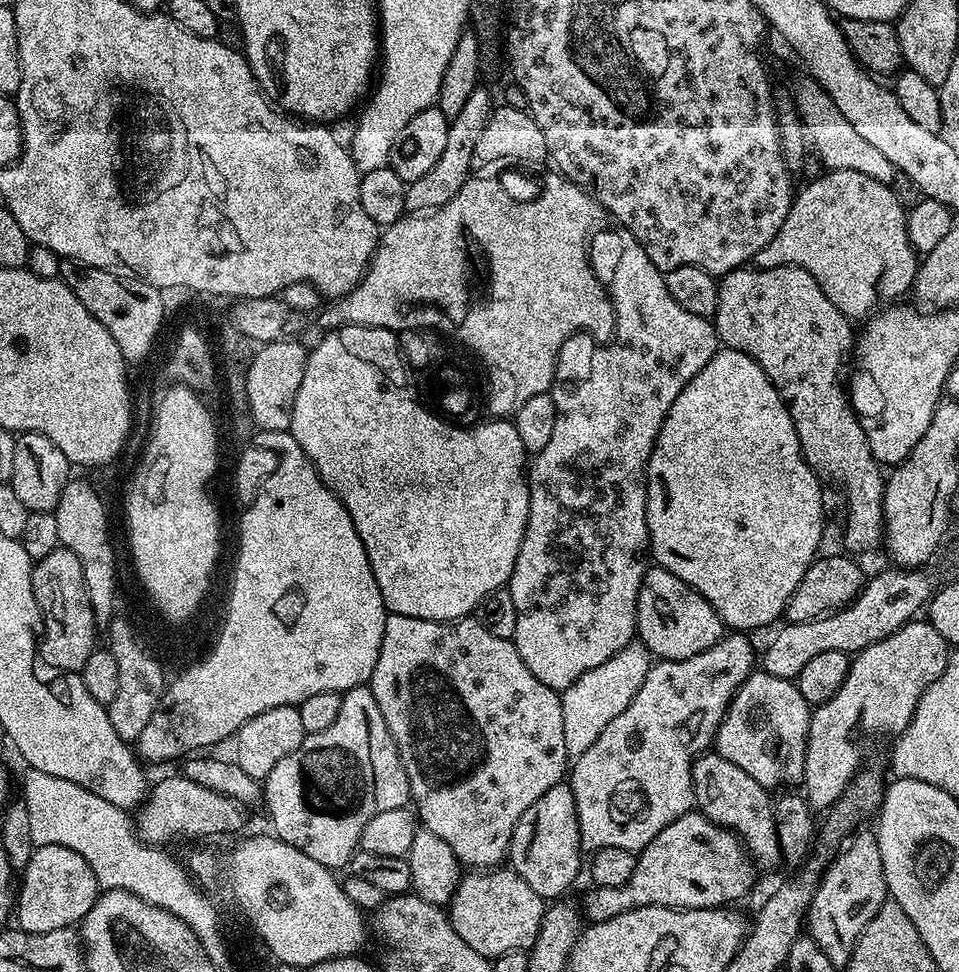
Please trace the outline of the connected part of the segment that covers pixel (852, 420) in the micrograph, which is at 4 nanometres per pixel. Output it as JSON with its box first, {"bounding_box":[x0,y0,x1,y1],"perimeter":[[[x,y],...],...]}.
{"bounding_box":[714,266,885,553],"perimeter":[[[745,266],[736,268],[732,272],[725,272],[719,277],[718,283],[718,310],[714,317],[716,326],[716,335],[719,343],[725,348],[733,348],[742,354],[746,354],[754,362],[758,362],[758,366],[766,374],[766,378],[770,378],[770,382],[778,390],[778,394],[782,397],[785,404],[788,405],[788,413],[794,422],[794,430],[798,430],[798,438],[802,446],[802,454],[806,458],[806,462],[814,469],[825,481],[833,480],[838,487],[844,491],[844,544],[849,553],[868,552],[875,544],[881,543],[884,535],[884,482],[885,473],[882,471],[881,465],[874,458],[874,454],[870,450],[870,442],[866,438],[866,430],[862,430],[860,425],[860,417],[852,409],[852,402],[849,393],[846,391],[846,384],[840,381],[840,363],[844,359],[849,359],[850,353],[854,348],[854,328],[848,317],[842,315],[838,310],[838,306],[834,306],[834,302],[830,302],[830,298],[826,298],[826,294],[822,290],[822,286],[818,286],[818,282],[806,270],[785,266],[782,268],[758,268],[755,266]]]}

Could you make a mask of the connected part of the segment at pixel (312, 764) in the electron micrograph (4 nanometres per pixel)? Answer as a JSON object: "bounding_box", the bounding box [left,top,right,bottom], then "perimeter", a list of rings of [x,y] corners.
{"bounding_box":[262,686,411,870],"perimeter":[[[368,686],[343,693],[342,710],[338,710],[338,718],[334,718],[333,724],[326,730],[318,730],[318,734],[305,735],[302,746],[298,746],[294,754],[286,754],[262,781],[262,800],[265,805],[268,803],[271,831],[290,846],[302,850],[302,854],[314,858],[314,862],[322,862],[324,868],[333,870],[343,869],[356,855],[362,830],[366,830],[366,822],[370,822],[374,814],[405,807],[411,794],[400,751]]]}

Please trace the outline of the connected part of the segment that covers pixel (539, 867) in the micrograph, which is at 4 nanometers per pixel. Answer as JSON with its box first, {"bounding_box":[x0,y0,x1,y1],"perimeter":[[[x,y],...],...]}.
{"bounding_box":[506,782,582,902],"perimeter":[[[561,782],[550,786],[550,790],[546,790],[546,794],[542,794],[542,798],[538,798],[534,806],[530,806],[526,814],[522,814],[522,818],[518,818],[518,826],[514,826],[508,843],[506,860],[512,871],[517,872],[522,878],[522,882],[526,882],[530,890],[534,890],[534,894],[538,894],[546,902],[552,902],[563,897],[565,895],[563,892],[575,882],[576,875],[580,872],[580,855],[582,855],[582,849],[572,785],[568,782]]]}

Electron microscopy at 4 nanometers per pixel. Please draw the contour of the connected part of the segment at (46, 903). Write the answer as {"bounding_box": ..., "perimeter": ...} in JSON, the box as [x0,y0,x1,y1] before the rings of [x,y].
{"bounding_box":[14,845,102,934],"perimeter":[[[42,845],[33,847],[30,854],[30,862],[22,870],[21,878],[18,880],[18,895],[14,900],[14,920],[17,920],[19,931],[30,934],[46,934],[54,930],[71,928],[79,925],[86,914],[96,905],[96,898],[102,889],[95,878],[94,871],[90,864],[74,850],[67,849],[60,845]]]}

